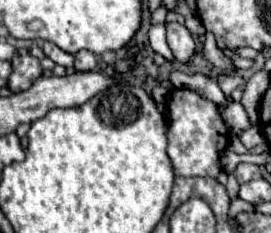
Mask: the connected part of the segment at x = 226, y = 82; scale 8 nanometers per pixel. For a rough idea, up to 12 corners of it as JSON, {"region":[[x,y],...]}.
{"region":[[221,73],[216,78],[226,96],[227,106],[233,103],[230,94],[244,84],[237,73]]}

